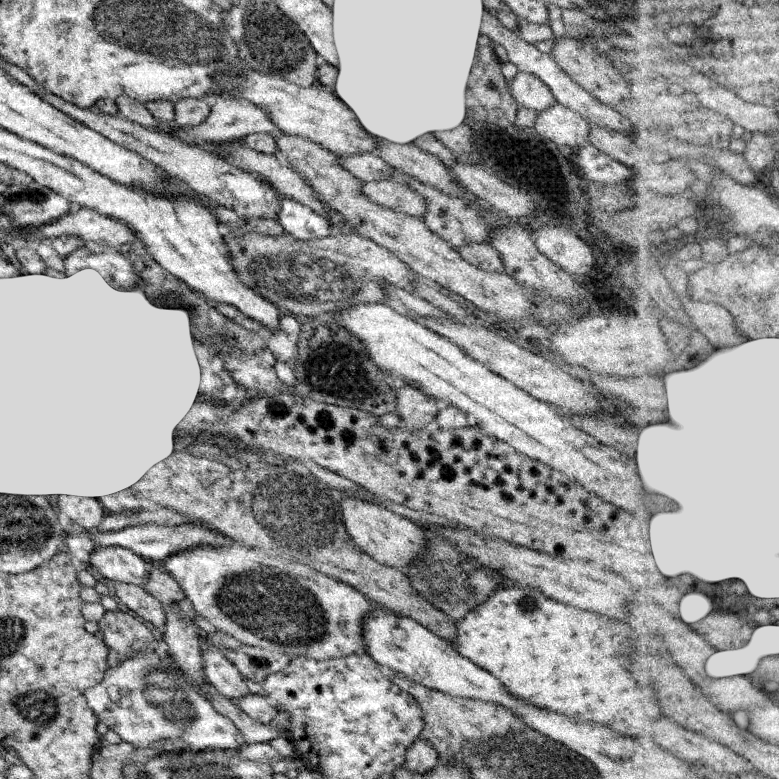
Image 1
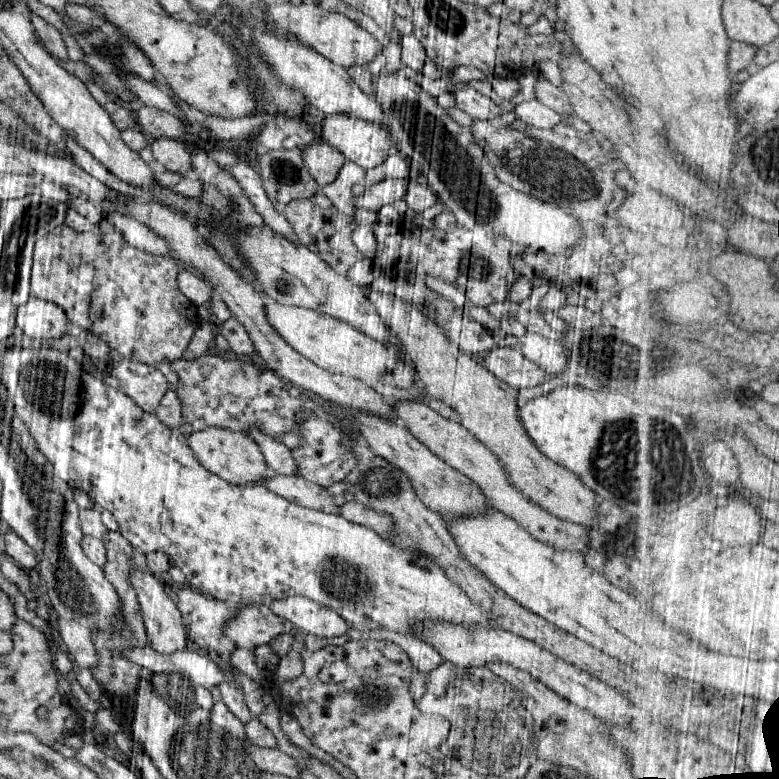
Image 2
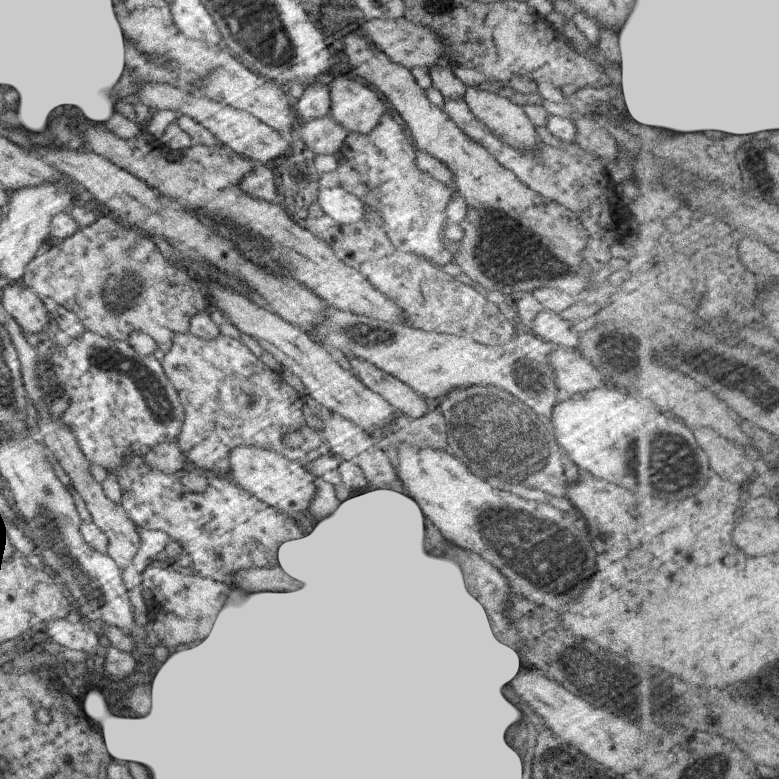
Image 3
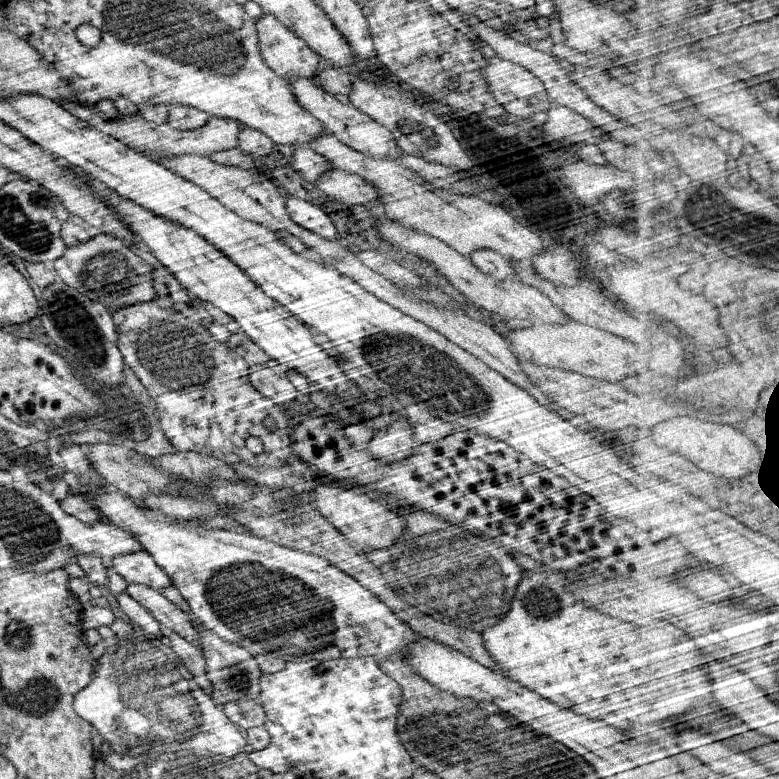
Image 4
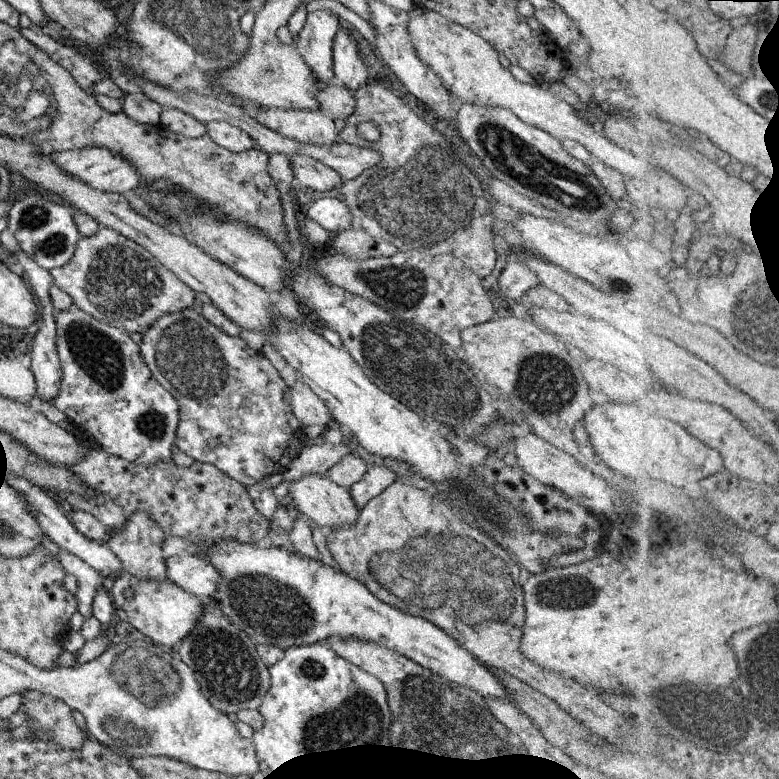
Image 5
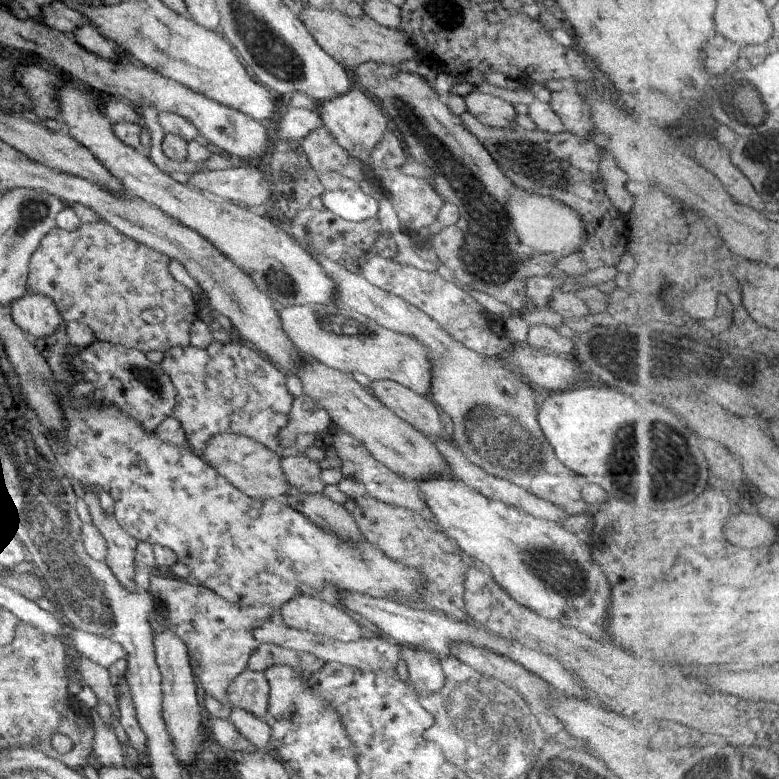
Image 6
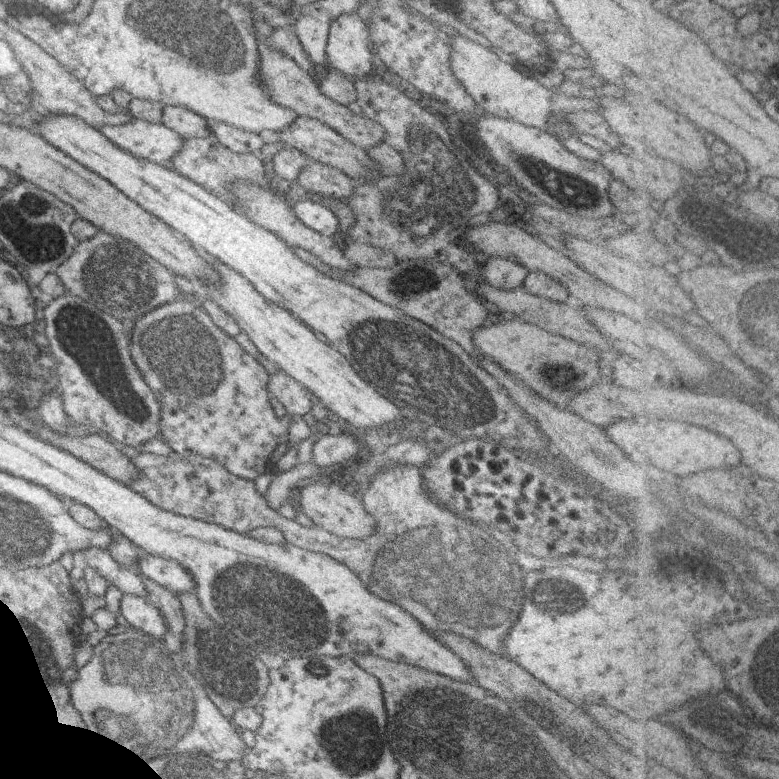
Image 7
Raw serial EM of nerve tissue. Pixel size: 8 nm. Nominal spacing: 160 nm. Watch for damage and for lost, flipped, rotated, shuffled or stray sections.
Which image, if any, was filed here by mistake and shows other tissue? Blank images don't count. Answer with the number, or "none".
none

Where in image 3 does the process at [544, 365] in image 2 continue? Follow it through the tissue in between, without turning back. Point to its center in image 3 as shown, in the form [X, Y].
[549, 327]

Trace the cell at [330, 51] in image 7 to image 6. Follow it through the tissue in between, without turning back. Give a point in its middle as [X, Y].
[356, 124]

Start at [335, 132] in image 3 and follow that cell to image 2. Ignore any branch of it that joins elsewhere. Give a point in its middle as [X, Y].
[323, 163]

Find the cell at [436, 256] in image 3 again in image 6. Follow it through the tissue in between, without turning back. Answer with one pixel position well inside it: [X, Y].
[416, 203]

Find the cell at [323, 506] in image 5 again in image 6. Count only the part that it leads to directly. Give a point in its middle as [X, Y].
[255, 471]

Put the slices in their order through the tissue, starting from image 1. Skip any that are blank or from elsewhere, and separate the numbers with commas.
1, 4, 7, 5, 3, 6, 2

